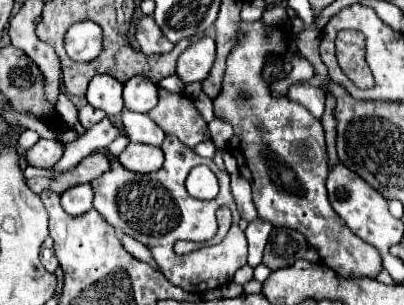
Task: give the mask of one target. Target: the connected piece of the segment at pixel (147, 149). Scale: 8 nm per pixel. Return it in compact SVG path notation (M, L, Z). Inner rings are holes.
M129 144L125 152L119 156L121 166L139 174L157 172L163 166L163 152L155 146L145 144Z

